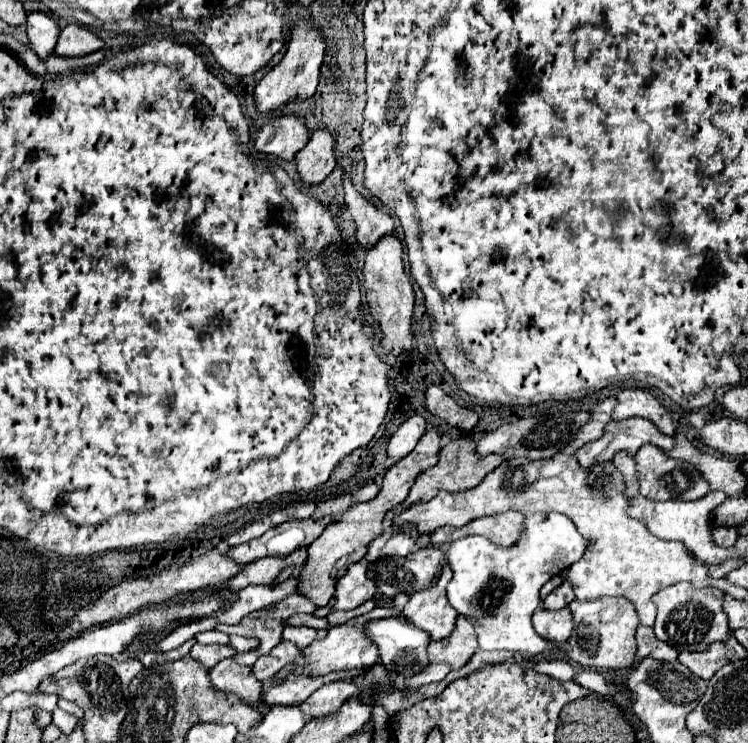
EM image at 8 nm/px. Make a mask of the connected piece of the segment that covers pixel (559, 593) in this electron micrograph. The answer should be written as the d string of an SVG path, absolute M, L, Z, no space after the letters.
M564 580L558 588L554 588L554 590L546 596L544 606L550 608L550 610L558 610L558 608L568 606L574 598L576 598L576 594L574 594L574 586L572 586L568 580Z

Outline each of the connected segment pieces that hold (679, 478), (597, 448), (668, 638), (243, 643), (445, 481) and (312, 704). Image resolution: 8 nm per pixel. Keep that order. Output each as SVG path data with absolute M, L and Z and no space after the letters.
M644 444L636 454L638 462L638 480L640 480L640 494L650 498L650 500L664 500L664 498L674 498L674 500L698 500L710 492L710 486L694 468L690 462L676 460L666 456L658 446L654 444Z
M610 432L610 434L604 434L600 440L596 440L596 442L592 442L592 444L586 444L584 448L578 448L578 450L576 450L578 462L580 462L582 466L594 464L596 458L600 456L600 452L606 450L606 446L608 446L610 440L612 440L612 432Z
M668 586L652 596L658 606L654 634L658 640L670 644L678 652L704 652L712 642L730 638L728 618L722 612L722 592L704 592L688 586Z
M232 636L232 646L238 652L248 652L250 648L258 646L258 640L254 640L254 638L242 638L242 636Z
M458 438L458 440L452 440L450 444L446 444L442 450L440 450L440 460L434 468L426 470L420 474L420 478L414 482L408 498L396 508L396 514L400 514L402 510L410 508L412 504L418 504L418 502L426 502L430 498L434 498L434 494L438 490L446 490L446 492L462 492L462 490L470 490L474 486L478 486L486 474L490 474L494 468L498 468L500 464L504 464L506 458L500 456L500 454L488 454L484 458L478 458L478 452L476 452L476 442L474 440L468 440L468 438Z
M346 680L324 684L300 704L300 710L310 718L334 714L334 710L338 710L338 706L342 706L344 700L354 696L356 690L360 690L360 688L354 686L352 682L346 682Z

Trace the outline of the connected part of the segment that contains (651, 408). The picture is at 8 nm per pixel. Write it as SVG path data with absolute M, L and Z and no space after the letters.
M622 390L618 394L618 404L612 412L612 418L622 420L622 418L632 418L632 416L650 420L666 436L674 436L676 432L676 424L668 416L668 412L646 390Z

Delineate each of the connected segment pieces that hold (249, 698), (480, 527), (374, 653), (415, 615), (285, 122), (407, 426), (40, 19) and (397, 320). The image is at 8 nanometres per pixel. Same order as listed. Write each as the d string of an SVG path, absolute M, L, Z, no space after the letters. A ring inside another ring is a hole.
M226 658L208 670L208 678L214 690L238 696L244 704L260 708L260 680L254 680L248 666L240 666ZM258 704L258 706L256 706Z
M508 510L508 512L502 512L502 514L476 518L476 520L464 524L458 530L452 530L448 540L454 542L454 540L470 536L470 534L482 534L498 546L512 546L518 540L520 526L522 526L522 514Z
M378 606L374 608L372 612L364 614L364 616L358 616L358 618L352 618L350 622L346 624L340 624L340 626L332 626L326 634L326 638L310 644L308 648L304 648L304 654L306 658L300 662L300 666L284 666L278 674L276 674L276 680L282 680L288 672L296 672L296 674L304 674L304 676L324 676L328 672L338 672L338 670L356 670L356 668L366 668L366 666L372 666L376 664L376 660L380 658L378 654L378 646L368 638L366 634L366 624L370 620L376 620L376 618L390 618L390 616L402 616L402 610L398 608L388 608L388 606Z
M444 562L438 578L434 578L428 588L412 594L404 606L404 616L410 618L414 626L426 630L432 640L442 640L456 628L458 612L448 604L446 598L446 584L450 578L452 570L448 562Z
M284 114L270 118L256 132L256 150L268 152L282 160L292 160L302 146L306 146L310 132L302 116Z
M418 414L410 416L390 438L388 442L388 456L390 458L404 458L406 454L410 454L418 442L418 438L424 434L426 430L426 420Z
M30 12L26 22L26 32L30 38L30 48L40 56L48 58L56 46L60 26L44 12Z
M396 234L382 236L368 252L364 264L364 288L366 300L370 306L370 314L380 322L384 340L382 346L386 352L404 352L412 350L414 336L412 336L412 308L414 308L414 290L404 272L402 264L402 244Z

